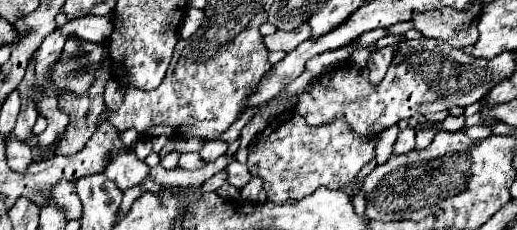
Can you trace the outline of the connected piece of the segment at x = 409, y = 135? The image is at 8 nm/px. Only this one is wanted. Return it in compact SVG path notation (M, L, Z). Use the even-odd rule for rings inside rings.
M403 128L397 136L397 142L393 146L395 154L405 154L415 148L415 130L413 128Z

